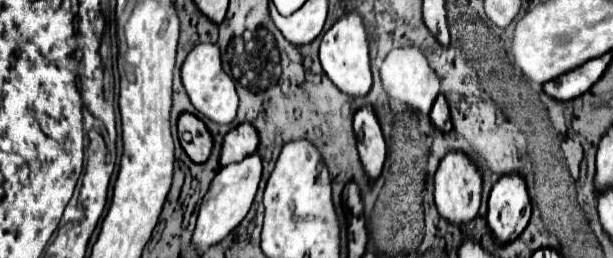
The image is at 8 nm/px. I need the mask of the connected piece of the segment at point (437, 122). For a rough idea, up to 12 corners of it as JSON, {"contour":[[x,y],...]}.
{"contour":[[445,95],[431,109],[431,121],[441,131],[451,131],[451,113]]}

